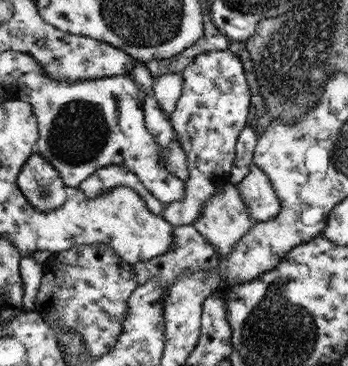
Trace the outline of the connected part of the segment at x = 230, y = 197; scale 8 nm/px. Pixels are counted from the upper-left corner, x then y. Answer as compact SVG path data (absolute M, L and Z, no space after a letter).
M232 182L225 184L206 202L204 214L200 218L193 224L194 229L217 246L221 268L224 268L228 253L254 225L240 191Z

